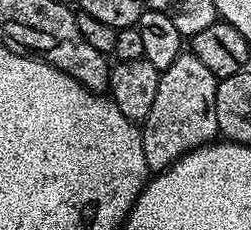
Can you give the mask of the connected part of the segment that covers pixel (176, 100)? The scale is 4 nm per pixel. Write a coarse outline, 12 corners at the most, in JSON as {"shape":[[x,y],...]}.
{"shape":[[192,52],[160,73],[141,123],[161,172],[219,137],[219,79]]}

